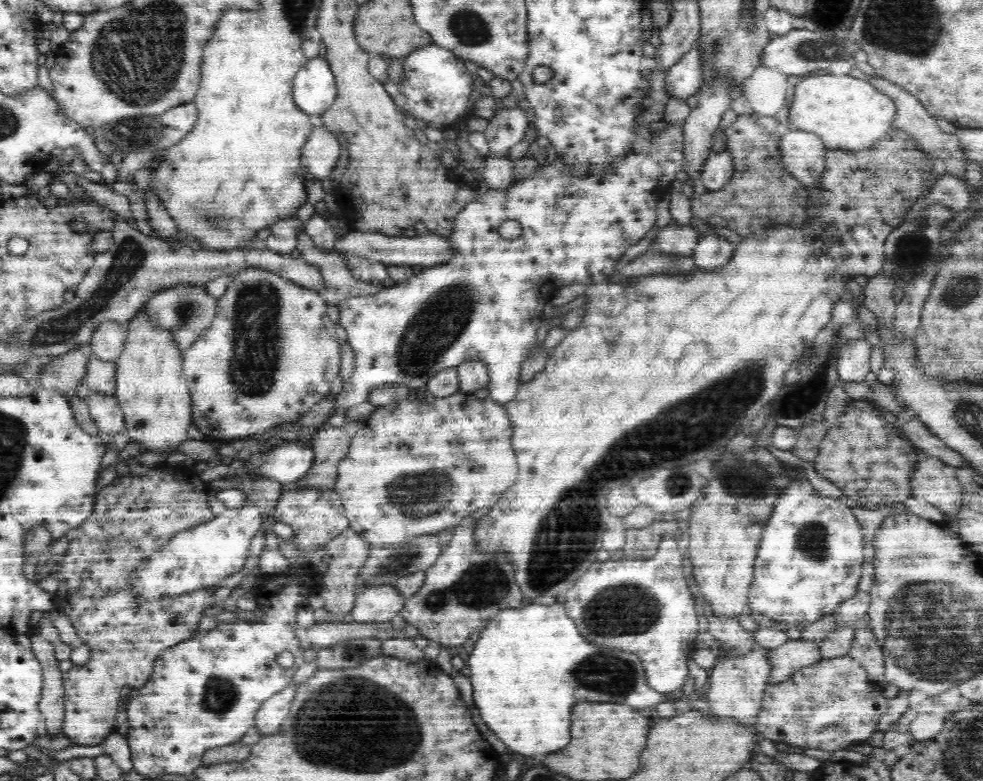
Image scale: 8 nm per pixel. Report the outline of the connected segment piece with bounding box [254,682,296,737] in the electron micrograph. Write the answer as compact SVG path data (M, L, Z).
M290 682L284 689L274 693L255 714L255 729L261 736L268 736L280 730L280 726L291 709L296 694L296 684Z

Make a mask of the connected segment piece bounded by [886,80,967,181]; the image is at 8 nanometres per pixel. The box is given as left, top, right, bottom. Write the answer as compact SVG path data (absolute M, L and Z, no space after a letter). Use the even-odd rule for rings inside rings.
M886 80L886 96L892 98L897 109L893 128L903 130L908 136L914 138L919 144L920 149L924 149L924 152L929 152L936 159L939 159L947 174L966 181L965 162L967 161L967 157L961 148L960 139L956 134L943 132L938 127L936 119L924 110L924 106L920 104L920 100L916 96L913 96L913 94L910 94L910 92L904 90L904 88L898 86L898 84Z

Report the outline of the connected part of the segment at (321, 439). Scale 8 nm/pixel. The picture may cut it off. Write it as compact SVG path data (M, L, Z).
M352 420L352 422L345 422L339 428L328 425L318 429L318 432L311 430L306 433L306 442L313 448L315 454L314 462L302 480L285 484L283 489L288 485L292 489L306 487L334 489L339 462L348 454L354 435L364 427L362 420Z

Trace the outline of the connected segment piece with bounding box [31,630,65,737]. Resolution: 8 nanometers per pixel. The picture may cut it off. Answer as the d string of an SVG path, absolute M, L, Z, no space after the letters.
M36 630L31 638L31 646L43 670L43 686L39 702L42 729L55 737L62 733L65 711L61 662L57 660L55 644L45 640Z

